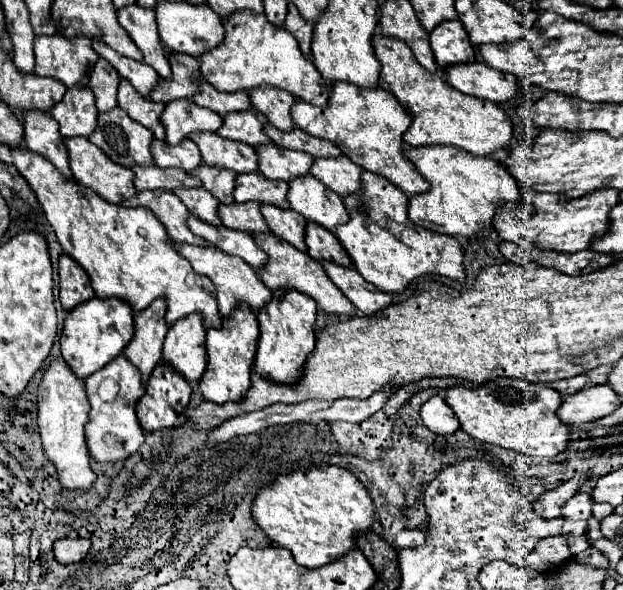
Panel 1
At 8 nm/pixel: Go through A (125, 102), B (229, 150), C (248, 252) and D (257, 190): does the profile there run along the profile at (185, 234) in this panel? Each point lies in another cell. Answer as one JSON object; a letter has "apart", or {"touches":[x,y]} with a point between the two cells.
{"A":"apart","B":"apart","C":{"touches":[195,233]},"D":"apart"}

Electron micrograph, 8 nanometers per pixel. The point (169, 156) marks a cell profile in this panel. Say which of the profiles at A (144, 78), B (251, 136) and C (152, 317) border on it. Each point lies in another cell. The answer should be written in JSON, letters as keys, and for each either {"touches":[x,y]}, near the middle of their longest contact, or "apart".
{"A":"apart","B":"apart","C":"apart"}

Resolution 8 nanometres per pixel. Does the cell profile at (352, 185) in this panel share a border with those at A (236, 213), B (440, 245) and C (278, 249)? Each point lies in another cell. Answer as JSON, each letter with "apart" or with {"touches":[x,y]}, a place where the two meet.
{"A":"apart","B":{"touches":[361,186]},"C":"apart"}

